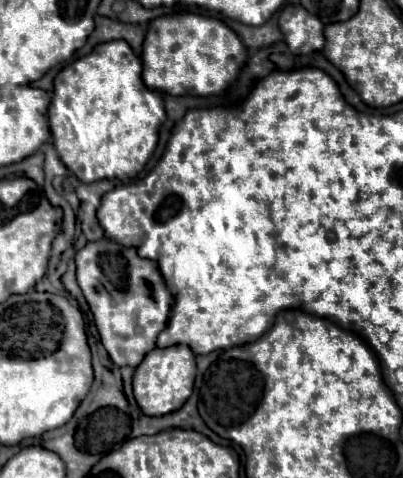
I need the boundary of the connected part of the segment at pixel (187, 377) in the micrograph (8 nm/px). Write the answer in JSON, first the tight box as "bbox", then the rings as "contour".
{"bbox":[133,344,195,416],"contour":[[[185,344],[155,348],[151,350],[143,362],[135,368],[133,374],[133,394],[139,408],[149,416],[163,416],[179,410],[185,400],[191,396],[195,380],[195,354]]]}

